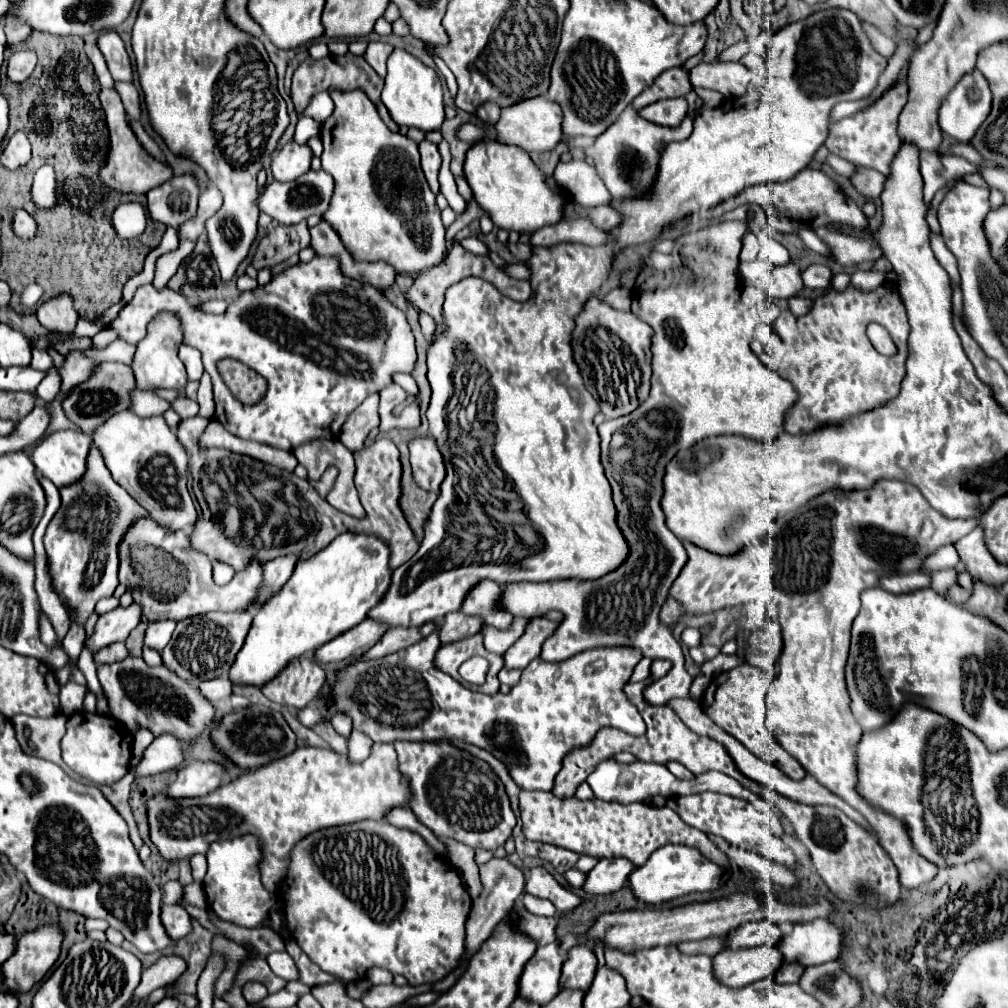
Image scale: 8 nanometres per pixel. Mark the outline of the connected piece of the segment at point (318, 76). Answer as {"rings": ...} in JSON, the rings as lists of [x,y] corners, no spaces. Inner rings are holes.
{"rings":[[[346,54],[346,56],[326,56],[326,58],[320,58],[320,60],[312,60],[312,58],[306,58],[298,70],[294,72],[294,78],[292,78],[292,88],[290,88],[290,98],[294,102],[294,108],[296,112],[304,112],[304,108],[308,106],[310,98],[318,92],[324,92],[324,90],[340,90],[340,92],[350,92],[350,90],[362,90],[366,92],[366,96],[374,102],[374,106],[378,108],[378,114],[380,118],[384,120],[384,124],[388,128],[392,128],[392,132],[398,132],[398,126],[394,124],[394,120],[388,116],[388,110],[386,106],[382,104],[380,100],[380,92],[382,92],[382,84],[384,80],[372,70],[372,66],[364,60],[364,58],[356,58],[352,54]]]}

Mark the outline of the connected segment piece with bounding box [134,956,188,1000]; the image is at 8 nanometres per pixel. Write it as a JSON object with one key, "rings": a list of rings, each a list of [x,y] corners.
{"rings":[[[160,956],[152,966],[144,968],[142,982],[134,992],[134,1000],[142,1000],[152,990],[178,980],[186,972],[188,964],[182,956]]]}

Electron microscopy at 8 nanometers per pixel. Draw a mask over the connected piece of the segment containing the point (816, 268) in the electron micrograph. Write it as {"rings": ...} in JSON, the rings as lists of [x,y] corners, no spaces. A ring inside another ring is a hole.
{"rings":[[[813,264],[802,274],[805,288],[812,290],[825,290],[830,285],[831,269],[826,265]]]}

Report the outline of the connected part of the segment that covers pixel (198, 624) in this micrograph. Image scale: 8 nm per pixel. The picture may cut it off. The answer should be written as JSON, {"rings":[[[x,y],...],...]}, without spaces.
{"rings":[[[208,612],[204,616],[194,616],[180,620],[168,648],[160,654],[164,664],[184,680],[212,680],[226,676],[234,664],[238,650],[244,644],[244,638],[252,626],[252,612]]]}

